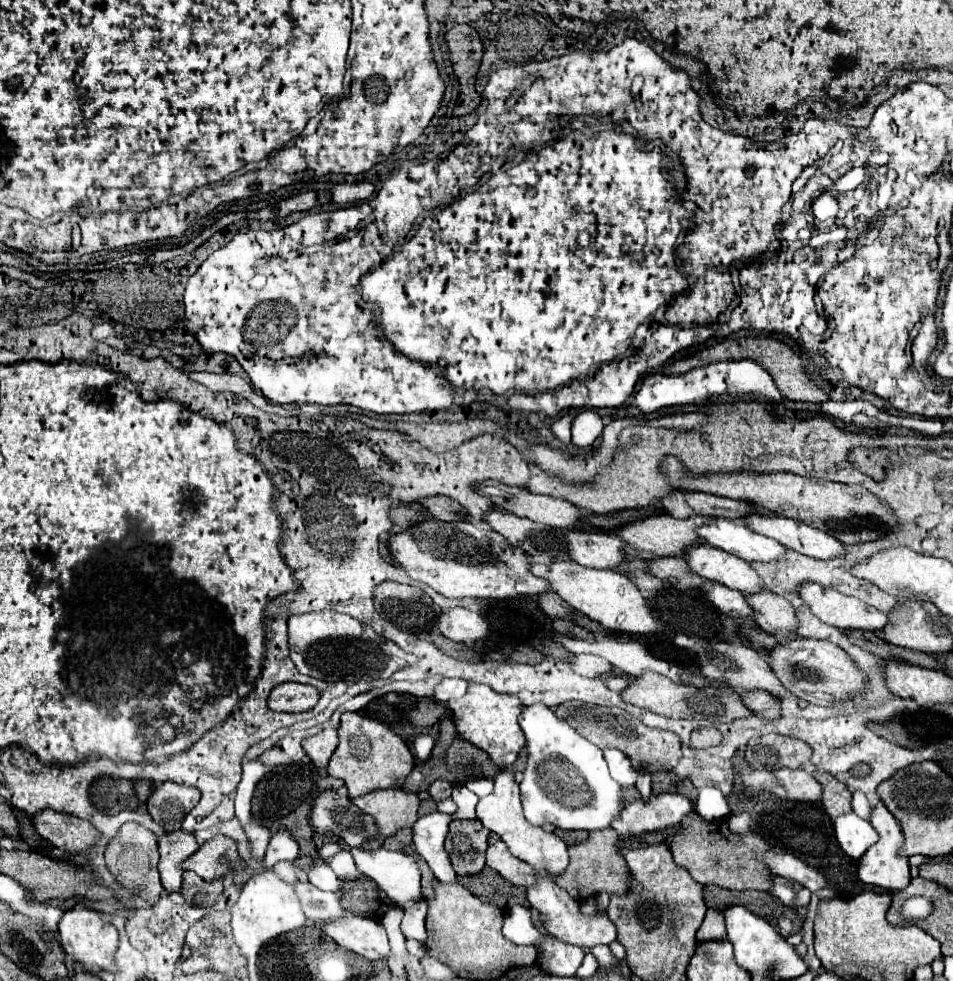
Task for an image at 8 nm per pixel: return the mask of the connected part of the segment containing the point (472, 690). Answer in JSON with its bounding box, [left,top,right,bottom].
[448,683,525,765]

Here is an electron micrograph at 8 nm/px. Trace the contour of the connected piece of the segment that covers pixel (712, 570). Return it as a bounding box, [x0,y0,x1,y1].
[684,545,766,595]

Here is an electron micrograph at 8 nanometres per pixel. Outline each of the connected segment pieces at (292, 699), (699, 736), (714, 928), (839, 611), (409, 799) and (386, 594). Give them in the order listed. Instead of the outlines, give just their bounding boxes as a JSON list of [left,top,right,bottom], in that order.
[[268,683,320,713],[692,727,722,749],[696,909,726,941],[800,583,888,633],[352,789,420,849],[374,581,442,635]]

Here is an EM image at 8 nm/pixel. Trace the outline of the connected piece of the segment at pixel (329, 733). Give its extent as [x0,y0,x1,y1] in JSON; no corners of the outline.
[302,729,338,767]

